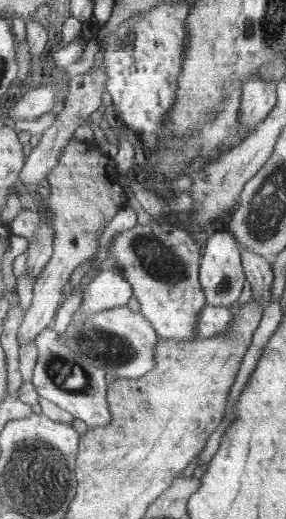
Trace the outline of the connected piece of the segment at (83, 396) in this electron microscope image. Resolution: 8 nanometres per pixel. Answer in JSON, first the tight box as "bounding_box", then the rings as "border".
{"bounding_box":[33,327,113,429],"border":[[[48,327],[34,341],[39,350],[39,359],[34,371],[33,381],[38,395],[68,411],[73,417],[81,418],[91,429],[111,425],[113,416],[108,397],[110,377],[106,370],[93,365],[85,356],[75,353],[60,340],[60,333]]]}

